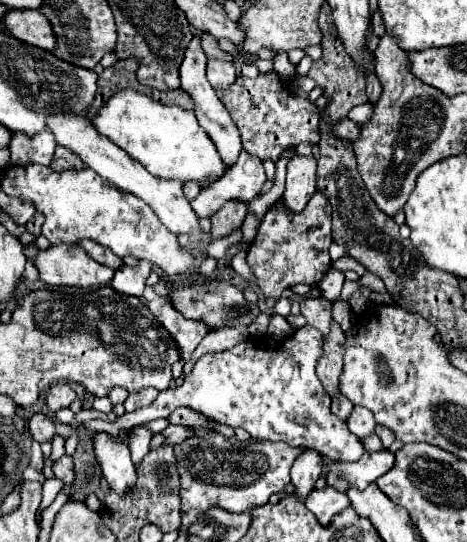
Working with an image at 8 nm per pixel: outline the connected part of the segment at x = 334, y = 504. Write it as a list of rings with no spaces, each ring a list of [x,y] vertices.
[[[325,487],[321,491],[313,489],[309,493],[309,499],[305,501],[305,507],[317,517],[317,521],[321,525],[329,525],[331,517],[341,513],[341,509],[349,507],[349,499],[347,495],[331,489],[331,487]]]

